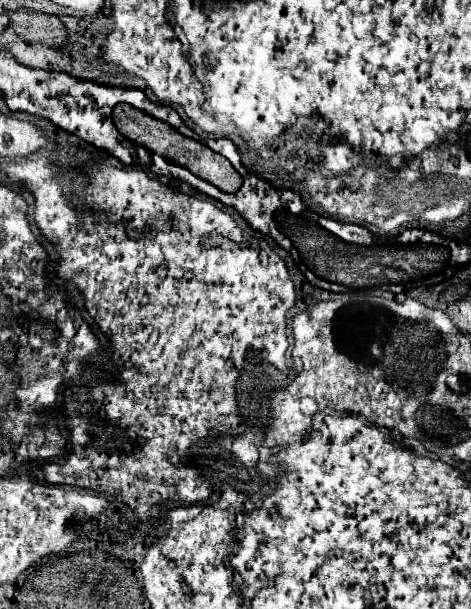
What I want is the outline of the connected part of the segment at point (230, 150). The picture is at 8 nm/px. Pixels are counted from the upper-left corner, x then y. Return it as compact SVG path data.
M213 139L213 151L219 153L219 155L223 155L223 157L227 157L227 159L231 161L231 165L233 165L243 177L247 175L243 163L241 163L241 157L239 157L239 151L237 151L237 147L235 147L235 143L233 143L231 139Z

